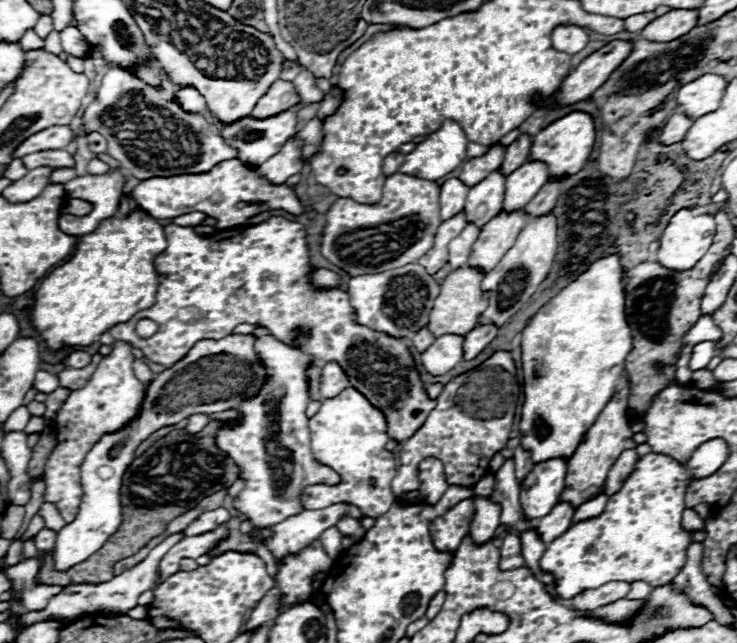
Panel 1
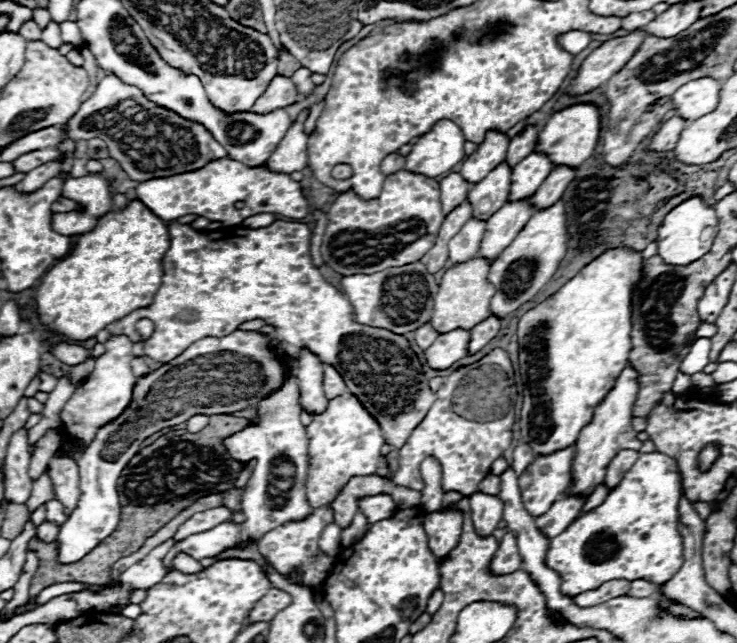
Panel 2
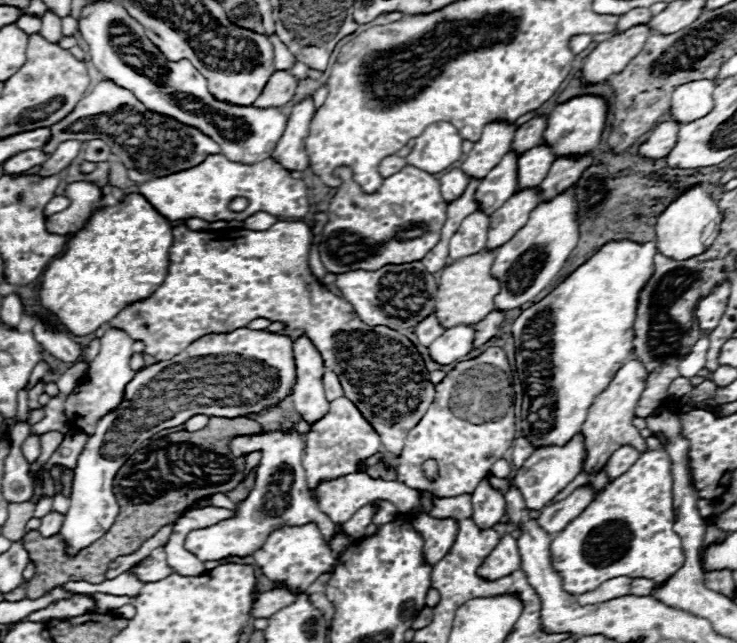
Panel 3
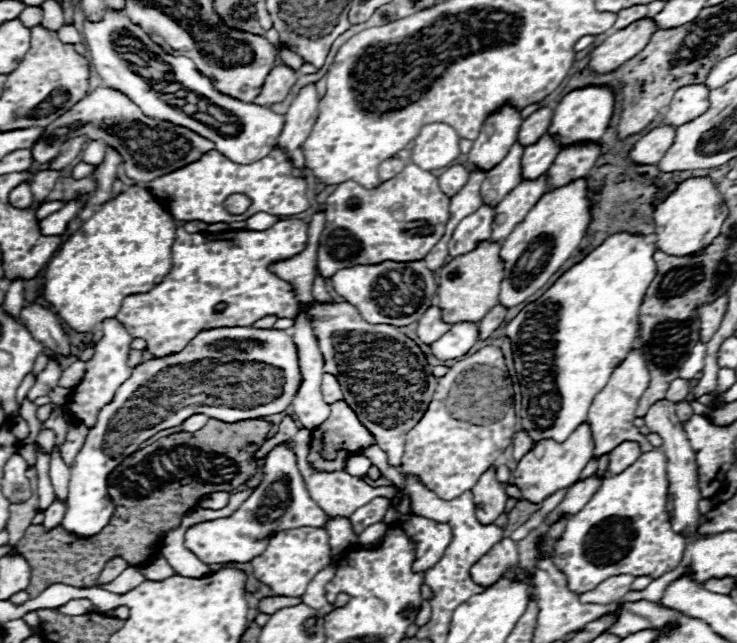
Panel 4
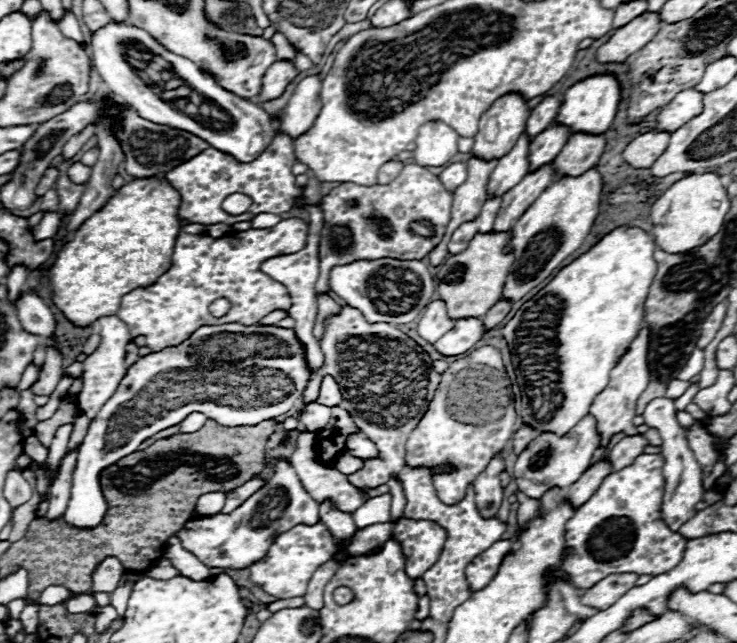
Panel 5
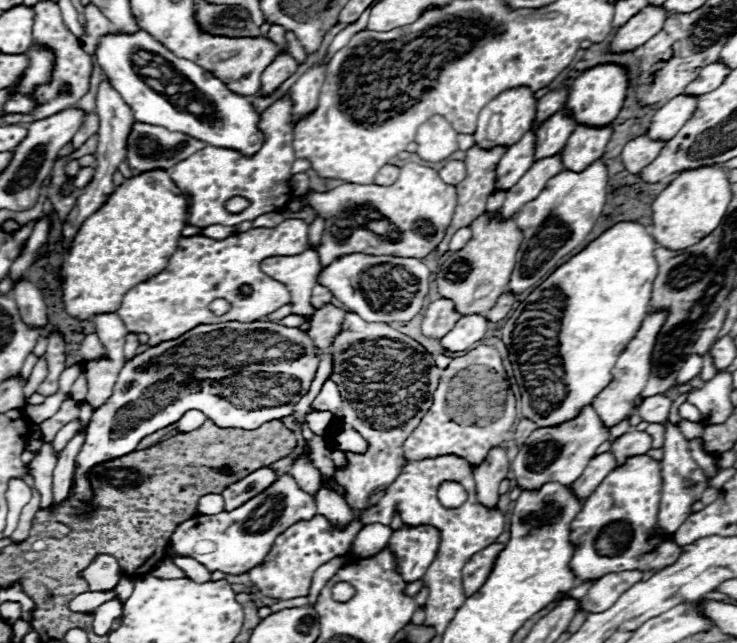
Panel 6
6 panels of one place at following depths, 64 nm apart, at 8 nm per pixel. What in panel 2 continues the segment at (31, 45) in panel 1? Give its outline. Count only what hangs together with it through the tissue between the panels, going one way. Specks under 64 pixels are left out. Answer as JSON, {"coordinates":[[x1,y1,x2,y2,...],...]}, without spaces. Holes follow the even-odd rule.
{"coordinates":[[26,22,26,26,20,28,20,34,22,34,22,38,26,38,28,42,30,42,30,40,40,40,40,36,42,36,42,32,40,32,40,28,38,28,36,22]]}

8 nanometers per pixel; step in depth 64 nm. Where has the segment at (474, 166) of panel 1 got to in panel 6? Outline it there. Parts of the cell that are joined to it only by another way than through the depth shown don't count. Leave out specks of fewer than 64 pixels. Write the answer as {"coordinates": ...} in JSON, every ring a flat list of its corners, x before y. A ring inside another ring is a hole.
{"coordinates":[[510,88,496,96,478,116,478,126,474,132,474,140,478,146,492,150,494,146,506,146,510,148,514,142,522,138,532,128,532,120,536,114,536,100,534,94,528,88]]}

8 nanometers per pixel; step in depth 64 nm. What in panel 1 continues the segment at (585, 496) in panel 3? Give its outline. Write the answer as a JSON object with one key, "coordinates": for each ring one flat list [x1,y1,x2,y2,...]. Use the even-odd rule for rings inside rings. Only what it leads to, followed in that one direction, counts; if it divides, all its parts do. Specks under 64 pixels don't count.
{"coordinates":[[558,502,554,506,554,510,550,510,550,514,546,514,546,518,538,518,536,520,536,532,538,536,550,544,554,538,562,536,570,526,572,526,572,514,574,508,566,502]]}

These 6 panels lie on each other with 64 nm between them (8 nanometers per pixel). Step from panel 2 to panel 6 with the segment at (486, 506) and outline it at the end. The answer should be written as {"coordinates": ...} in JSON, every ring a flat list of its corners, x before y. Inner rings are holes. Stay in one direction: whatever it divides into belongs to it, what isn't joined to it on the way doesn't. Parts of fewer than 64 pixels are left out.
{"coordinates":[[496,446,490,450,486,460,476,468,474,480,476,480,476,496,484,506,498,506,498,486,506,478,510,470,510,462,506,458,506,448]]}

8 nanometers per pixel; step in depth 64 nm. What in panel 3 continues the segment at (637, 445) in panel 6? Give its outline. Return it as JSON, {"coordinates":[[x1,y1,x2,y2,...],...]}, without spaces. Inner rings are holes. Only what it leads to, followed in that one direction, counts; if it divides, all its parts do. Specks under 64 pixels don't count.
{"coordinates":[[622,446,622,448,618,448,618,450,610,456,610,460,608,460,608,464,606,464,608,480,612,482,612,478,622,476,638,458,640,458,640,452,638,452,636,448,632,448,632,446]]}

